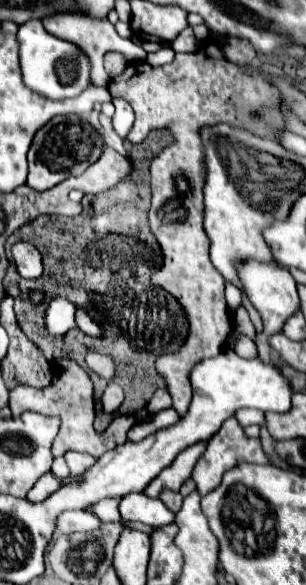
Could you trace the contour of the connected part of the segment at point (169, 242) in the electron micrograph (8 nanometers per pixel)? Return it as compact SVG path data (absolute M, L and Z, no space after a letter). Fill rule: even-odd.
M207 43L195 53L177 53L173 63L167 63L161 67L153 67L145 61L131 61L125 67L125 71L109 83L111 97L125 99L135 111L135 123L126 137L128 141L140 143L153 129L171 131L175 139L151 161L153 197L151 197L151 209L149 209L149 227L163 253L163 263L157 271L151 273L151 283L165 289L171 297L177 299L189 323L189 333L183 347L177 349L175 353L161 355L155 363L157 373L167 383L167 391L173 399L173 409L179 415L185 415L191 405L191 383L189 383L191 367L205 357L219 355L223 349L223 343L227 345L227 339L231 333L231 315L225 301L225 279L223 275L219 275L219 271L215 271L215 267L209 261L209 243L203 231L203 147L199 143L199 127L215 125L223 121L231 125L241 125L259 137L273 137L273 131L283 129L283 117L279 115L279 107L275 107L275 99L281 99L283 95L275 85L267 83L263 77L253 73L257 67L259 67L257 63L251 63L247 67L233 65L231 61L225 59L217 43ZM179 177L185 179L183 187L177 185Z

